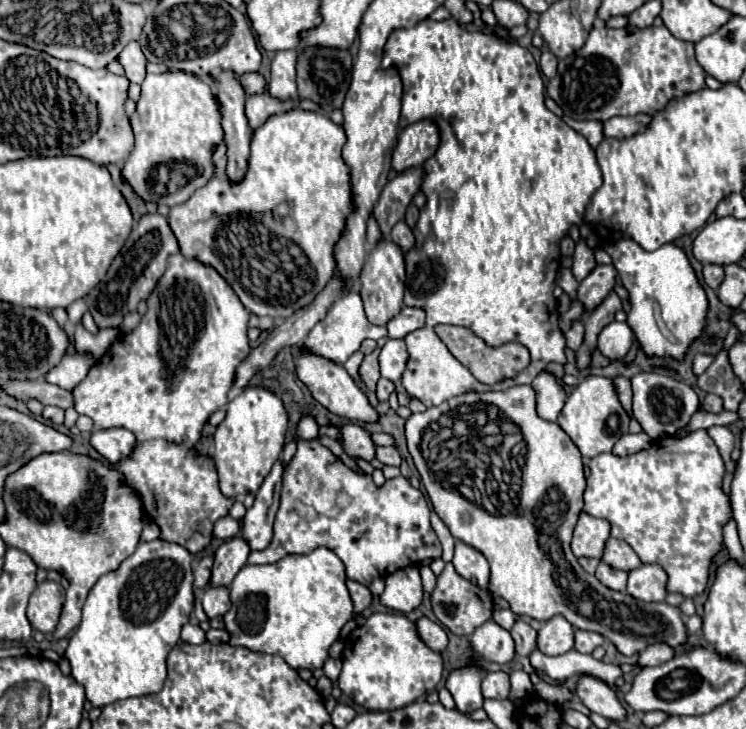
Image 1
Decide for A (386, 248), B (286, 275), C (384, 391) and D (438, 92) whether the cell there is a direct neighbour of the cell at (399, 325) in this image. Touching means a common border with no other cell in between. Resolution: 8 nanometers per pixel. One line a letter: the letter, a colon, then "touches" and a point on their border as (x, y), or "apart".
A: touches (395, 315)
B: apart
C: apart
D: touches (424, 318)

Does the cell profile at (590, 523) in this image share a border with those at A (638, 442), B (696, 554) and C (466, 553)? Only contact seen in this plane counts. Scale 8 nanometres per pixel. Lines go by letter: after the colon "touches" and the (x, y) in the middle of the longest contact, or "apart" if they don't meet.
A: apart
B: touches (601, 518)
C: apart

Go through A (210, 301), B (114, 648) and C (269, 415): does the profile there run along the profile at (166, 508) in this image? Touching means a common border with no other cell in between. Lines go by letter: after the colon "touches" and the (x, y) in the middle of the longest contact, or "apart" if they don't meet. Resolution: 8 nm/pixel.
A: touches (167, 440)
B: touches (177, 544)
C: touches (218, 481)

